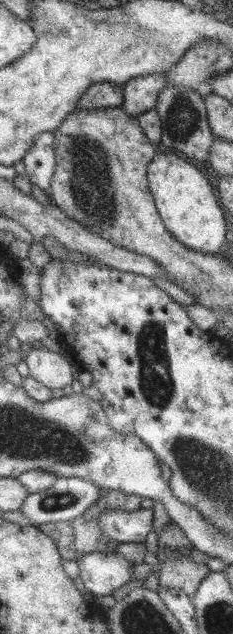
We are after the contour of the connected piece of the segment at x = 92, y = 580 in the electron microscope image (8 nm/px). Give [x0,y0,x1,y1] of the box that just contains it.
[77,552,134,597]

